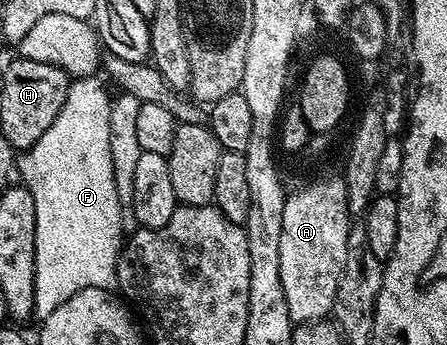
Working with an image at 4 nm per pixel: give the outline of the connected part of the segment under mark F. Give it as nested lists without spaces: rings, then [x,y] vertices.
[[[100,76],[78,77],[70,84],[67,91],[67,99],[63,103],[63,107],[59,111],[59,115],[55,119],[55,123],[51,123],[51,127],[47,127],[47,131],[43,131],[43,135],[39,135],[39,139],[30,149],[24,150],[18,156],[16,172],[19,174],[20,180],[25,188],[33,192],[35,199],[35,287],[33,291],[33,304],[35,313],[38,318],[44,319],[47,315],[51,315],[51,311],[55,311],[55,307],[59,307],[67,299],[71,299],[71,295],[75,295],[84,289],[104,289],[112,290],[117,283],[117,259],[121,256],[123,248],[123,232],[120,223],[120,201],[116,195],[115,176],[112,171],[111,148],[110,148],[110,114],[111,114],[111,94],[105,90],[106,82],[100,81]]]

